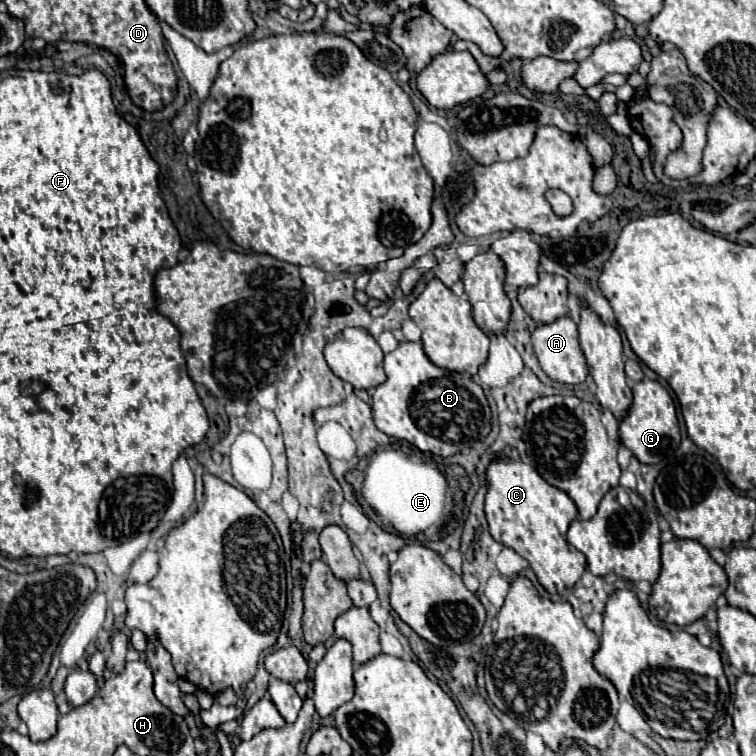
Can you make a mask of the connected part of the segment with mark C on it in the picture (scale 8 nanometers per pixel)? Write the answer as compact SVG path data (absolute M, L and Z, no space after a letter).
M502 457L488 467L486 477L490 483L486 493L486 519L492 537L524 557L536 573L538 583L550 595L562 595L572 589L588 567L584 553L574 547L570 549L566 541L566 531L578 517L574 501L560 489L546 485L546 481L534 473L534 467L522 461L508 461Z

